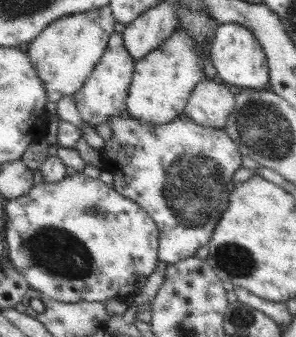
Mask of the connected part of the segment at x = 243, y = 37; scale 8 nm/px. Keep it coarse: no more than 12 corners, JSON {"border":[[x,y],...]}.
{"border":[[235,22],[220,24],[210,60],[232,88],[268,89],[268,56]]}

